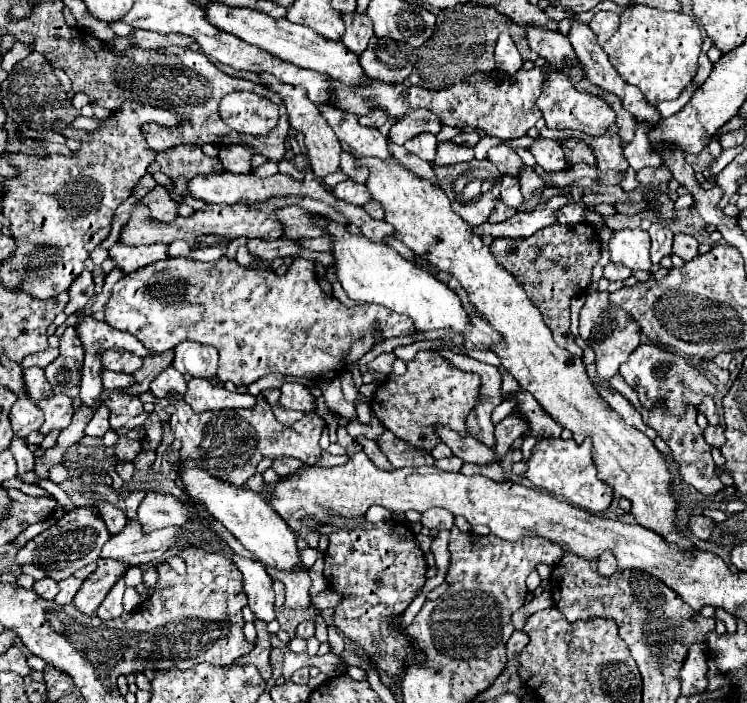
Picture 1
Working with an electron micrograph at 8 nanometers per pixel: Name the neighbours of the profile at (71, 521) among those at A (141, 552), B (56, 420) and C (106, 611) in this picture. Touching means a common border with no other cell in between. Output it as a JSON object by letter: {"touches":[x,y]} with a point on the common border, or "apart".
{"A":{"touches":[103,545]},"B":"apart","C":"apart"}

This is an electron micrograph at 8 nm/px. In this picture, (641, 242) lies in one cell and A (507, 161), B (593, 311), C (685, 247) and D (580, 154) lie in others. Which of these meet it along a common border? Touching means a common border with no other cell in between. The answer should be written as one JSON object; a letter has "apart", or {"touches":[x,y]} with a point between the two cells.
{"A":"apart","B":"apart","C":"apart","D":"apart"}

